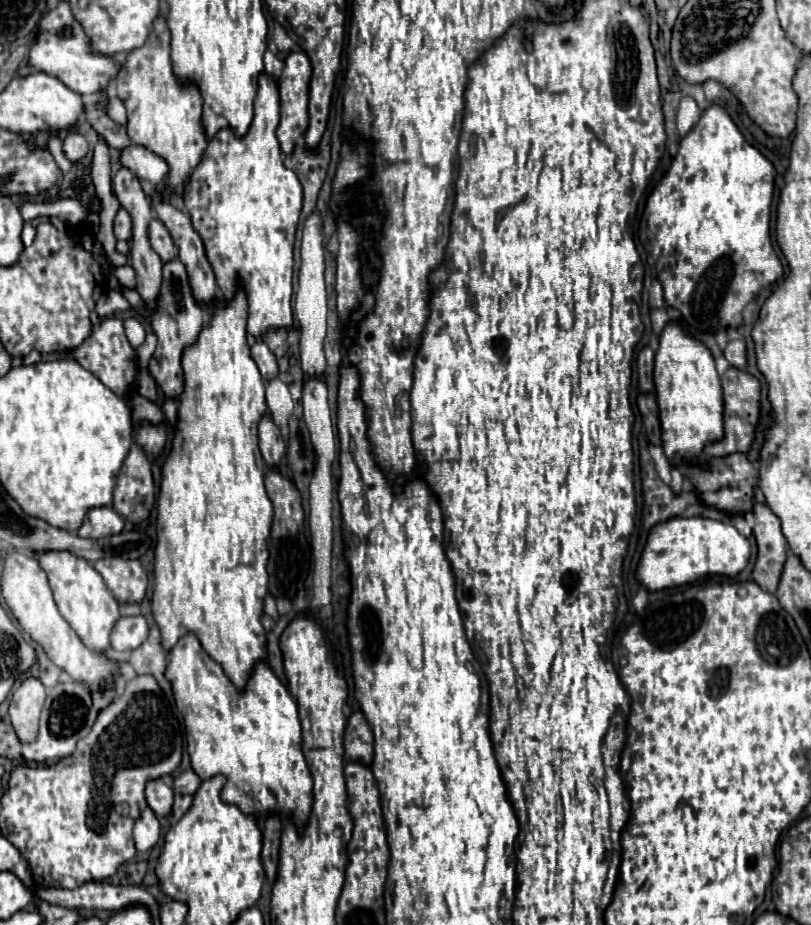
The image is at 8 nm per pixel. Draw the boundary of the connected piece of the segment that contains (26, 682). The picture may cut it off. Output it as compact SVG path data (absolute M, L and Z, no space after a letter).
M24 678L12 694L10 702L10 722L22 742L32 742L38 730L40 710L44 706L46 688L40 678Z

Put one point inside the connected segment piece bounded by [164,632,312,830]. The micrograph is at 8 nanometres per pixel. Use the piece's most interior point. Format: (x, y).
(252, 736)

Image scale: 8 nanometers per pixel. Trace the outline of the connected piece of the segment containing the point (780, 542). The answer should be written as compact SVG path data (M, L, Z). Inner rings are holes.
M754 504L754 536L758 544L758 558L752 570L754 582L768 594L776 592L776 586L780 582L782 566L788 554L786 538L780 528L780 520L772 514L772 510L766 504Z

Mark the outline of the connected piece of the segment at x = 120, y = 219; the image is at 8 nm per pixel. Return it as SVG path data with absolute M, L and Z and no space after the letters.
M120 208L116 212L114 236L116 236L116 240L130 240L130 236L132 236L132 220L128 218L128 212L124 208Z

